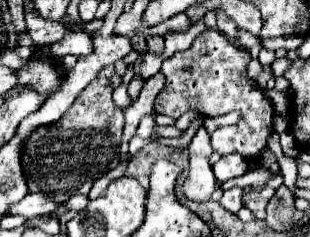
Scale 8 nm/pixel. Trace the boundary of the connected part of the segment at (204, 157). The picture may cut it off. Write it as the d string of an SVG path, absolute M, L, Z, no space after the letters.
M201 126L189 144L189 176L181 186L181 192L187 200L207 202L217 188L217 180L209 166L211 152L213 148L209 142L209 134Z

